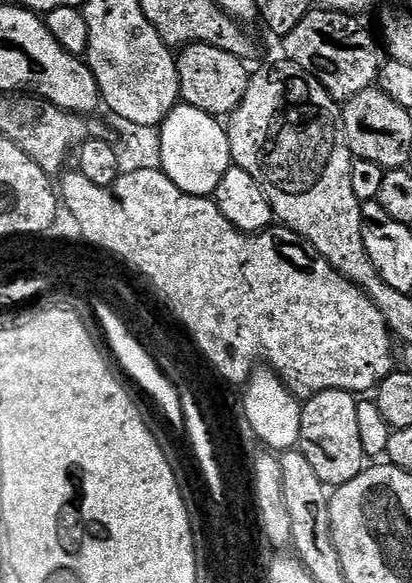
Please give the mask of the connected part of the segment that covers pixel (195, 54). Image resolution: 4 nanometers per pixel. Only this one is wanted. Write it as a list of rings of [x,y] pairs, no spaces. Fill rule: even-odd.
[[[191,42],[189,46],[181,47],[177,64],[181,101],[185,105],[215,116],[229,116],[245,102],[252,74],[246,71],[247,63],[235,54],[224,52],[212,44]]]

